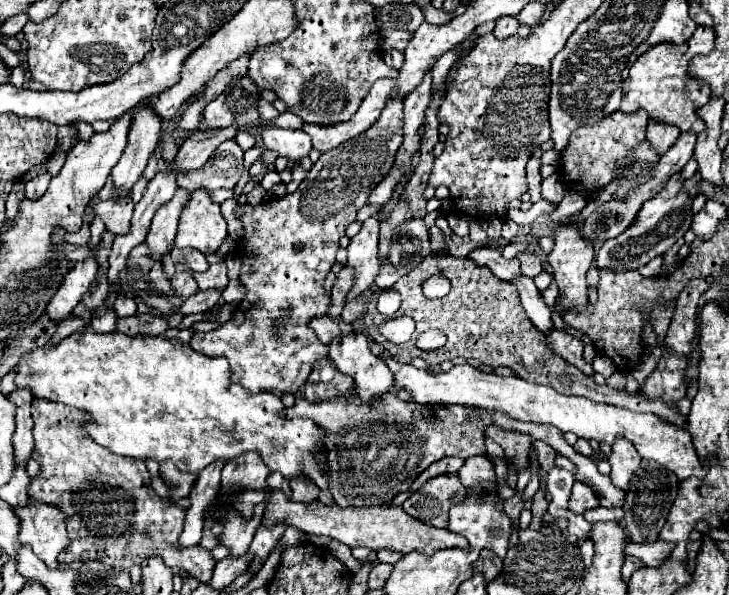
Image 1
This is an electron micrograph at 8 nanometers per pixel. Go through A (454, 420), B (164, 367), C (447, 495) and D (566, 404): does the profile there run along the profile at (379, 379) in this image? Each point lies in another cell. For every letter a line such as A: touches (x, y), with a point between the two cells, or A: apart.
A: touches (371, 401)
B: apart
C: apart
D: touches (392, 375)

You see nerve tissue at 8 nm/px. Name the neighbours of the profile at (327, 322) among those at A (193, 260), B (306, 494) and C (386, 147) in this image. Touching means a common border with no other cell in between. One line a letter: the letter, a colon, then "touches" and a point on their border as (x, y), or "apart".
A: apart
B: apart
C: touches (313, 331)

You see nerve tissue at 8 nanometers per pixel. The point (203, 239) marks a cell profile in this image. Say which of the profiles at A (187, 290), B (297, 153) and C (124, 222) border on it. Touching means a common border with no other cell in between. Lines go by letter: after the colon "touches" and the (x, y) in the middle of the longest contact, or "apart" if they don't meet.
A: apart
B: apart
C: apart

